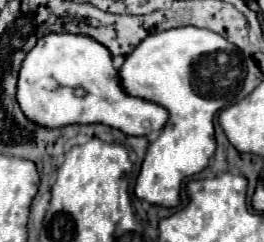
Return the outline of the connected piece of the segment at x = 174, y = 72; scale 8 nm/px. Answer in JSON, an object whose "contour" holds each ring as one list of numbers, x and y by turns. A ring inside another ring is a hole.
{"contour":[[177,27,147,35,147,39,125,57,125,63,119,67,123,91,169,111,161,135,145,153,135,183,135,195,139,199,161,207,179,205,183,179,203,171,215,153,213,117,229,103,243,77,245,65,239,57,239,49,219,33,199,27]]}

